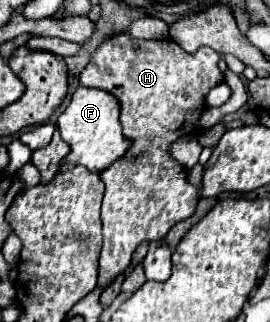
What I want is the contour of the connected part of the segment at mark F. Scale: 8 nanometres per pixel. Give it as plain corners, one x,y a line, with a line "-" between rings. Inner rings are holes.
78,87
76,93
72,95
70,105
58,117
58,129
60,129
62,139
72,147
70,155
62,161
62,165
80,165
82,163
92,173
104,171
110,163
126,155
126,147
130,147
130,141
122,135
118,101
110,97
106,91

